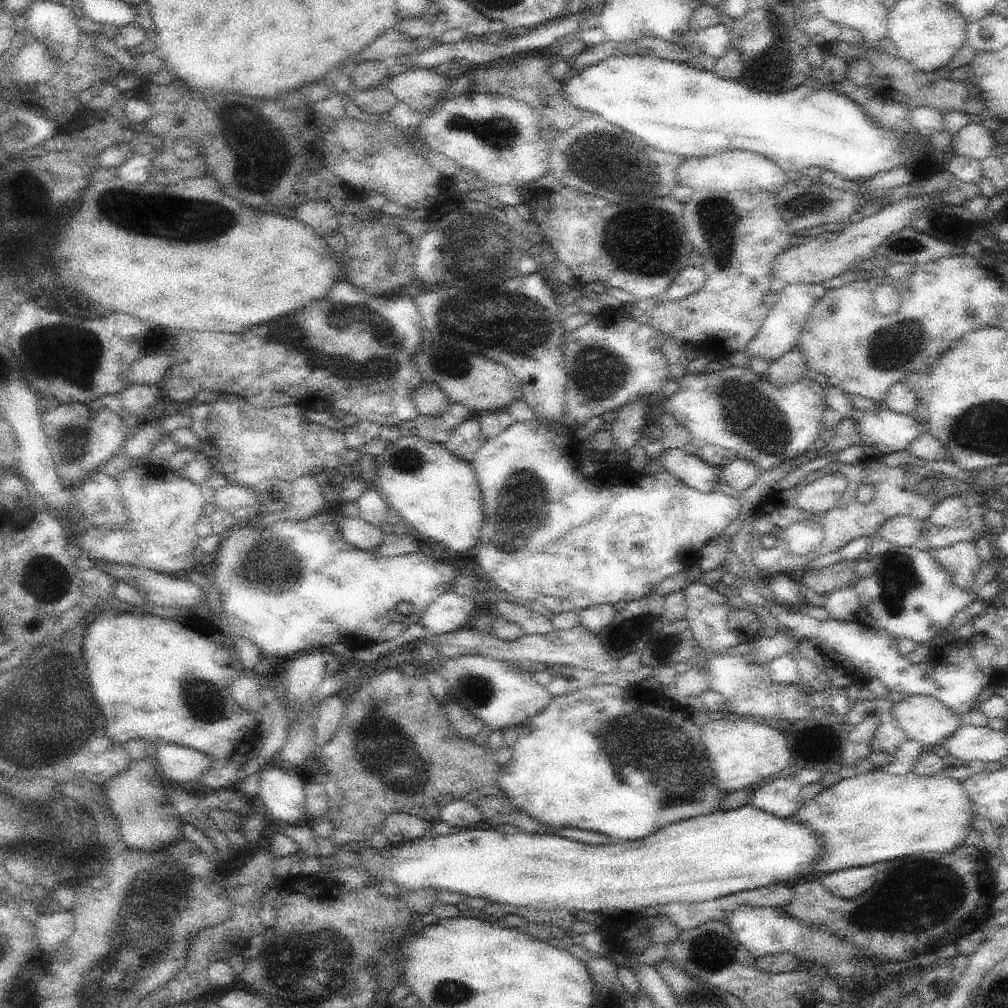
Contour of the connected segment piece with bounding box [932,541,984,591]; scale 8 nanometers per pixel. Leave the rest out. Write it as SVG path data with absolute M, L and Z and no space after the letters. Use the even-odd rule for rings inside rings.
M961 541L953 546L932 550L935 560L946 570L954 584L964 591L971 591L975 577L984 564L975 543Z

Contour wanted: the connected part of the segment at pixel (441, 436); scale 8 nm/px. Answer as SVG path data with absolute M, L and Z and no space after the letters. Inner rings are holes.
M451 402L451 405L440 416L414 419L417 427L413 432L420 438L444 445L445 441L453 435L453 431L472 415L467 406Z

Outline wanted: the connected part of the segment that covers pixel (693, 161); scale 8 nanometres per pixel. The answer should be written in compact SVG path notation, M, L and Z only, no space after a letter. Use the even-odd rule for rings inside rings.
M734 150L706 157L692 157L684 159L678 166L678 182L690 187L693 191L746 191L780 193L788 185L786 174L772 160L762 154L744 150Z

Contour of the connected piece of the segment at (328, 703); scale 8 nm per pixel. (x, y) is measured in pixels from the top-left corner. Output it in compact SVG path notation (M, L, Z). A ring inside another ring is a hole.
M333 694L321 702L316 723L316 752L320 752L329 738L332 738L332 735L340 728L344 718L344 708L347 708L347 704L340 694Z

